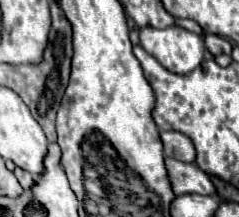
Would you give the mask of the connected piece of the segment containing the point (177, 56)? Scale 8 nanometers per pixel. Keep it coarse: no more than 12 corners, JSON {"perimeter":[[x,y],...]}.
{"perimeter":[[147,26],[143,50],[175,74],[205,54],[203,38],[181,26]]}

